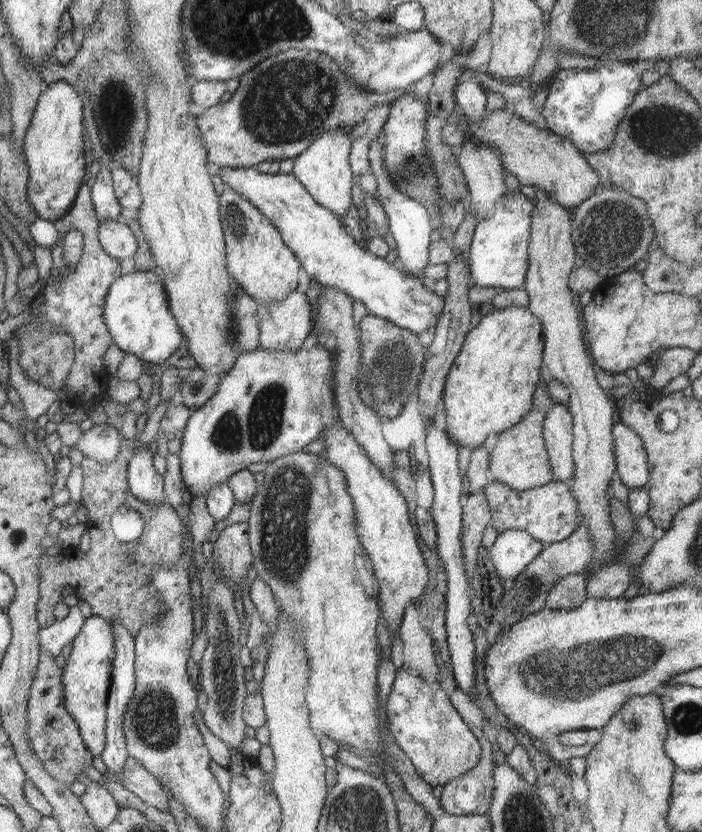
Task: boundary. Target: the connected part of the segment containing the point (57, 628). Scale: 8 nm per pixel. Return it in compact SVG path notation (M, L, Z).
M77 606L70 608L69 614L62 619L56 619L54 624L42 627L39 632L39 647L48 651L52 657L60 655L64 646L72 644L78 636L86 618Z

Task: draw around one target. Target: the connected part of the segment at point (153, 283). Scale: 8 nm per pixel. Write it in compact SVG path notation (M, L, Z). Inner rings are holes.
M139 271L120 275L108 289L103 302L103 319L114 344L125 353L159 365L169 363L172 354L185 338L172 314L163 280L154 271Z

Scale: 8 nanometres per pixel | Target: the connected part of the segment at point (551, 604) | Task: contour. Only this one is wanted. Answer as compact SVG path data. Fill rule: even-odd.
M587 573L570 574L564 576L547 594L547 608L552 610L573 610L582 606L588 599Z

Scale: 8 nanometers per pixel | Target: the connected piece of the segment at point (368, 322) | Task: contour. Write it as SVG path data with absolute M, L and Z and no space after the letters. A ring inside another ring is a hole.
M366 315L357 326L361 342L360 372L357 376L360 378L358 391L361 401L378 416L396 418L403 411L410 393L420 386L426 348L416 333L376 315Z

